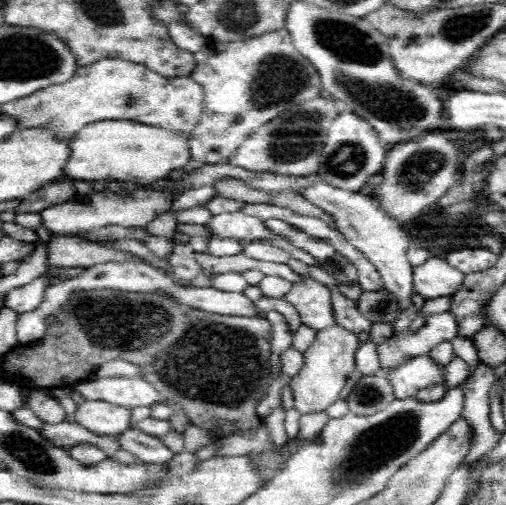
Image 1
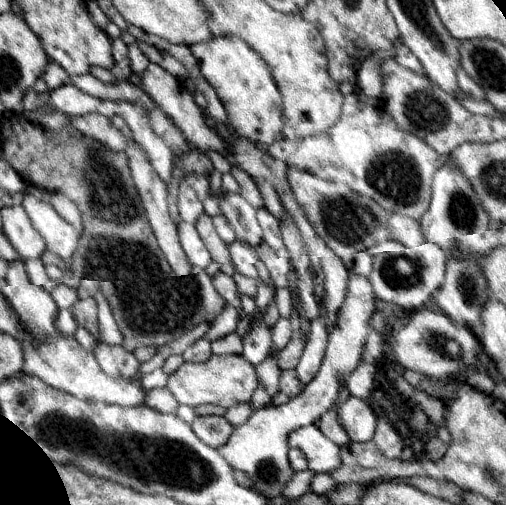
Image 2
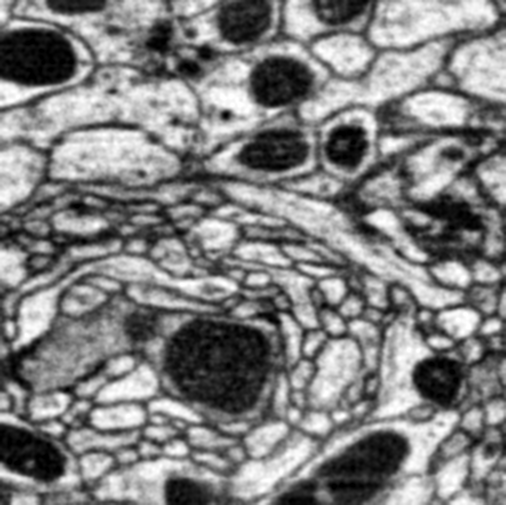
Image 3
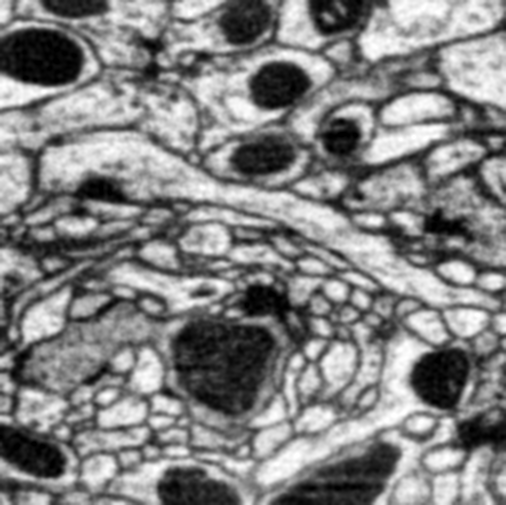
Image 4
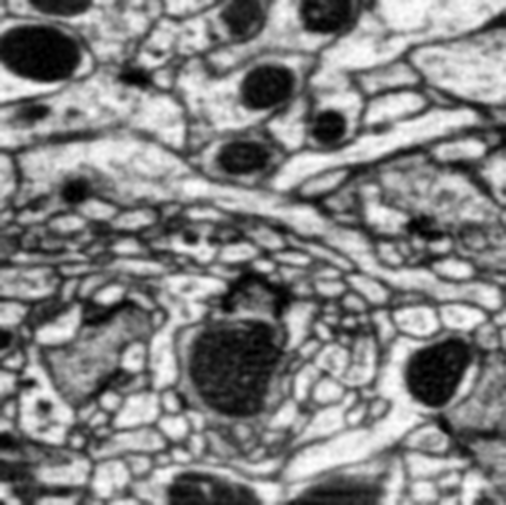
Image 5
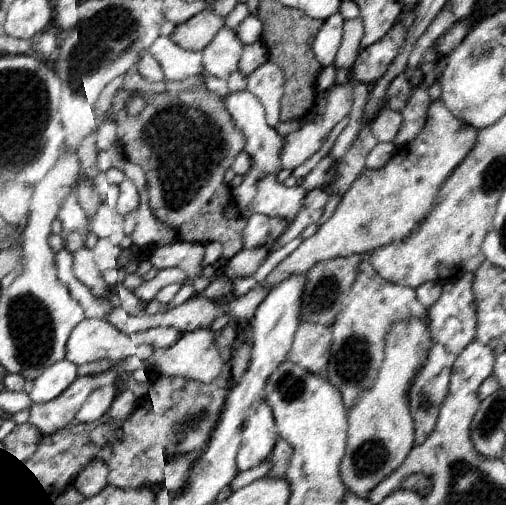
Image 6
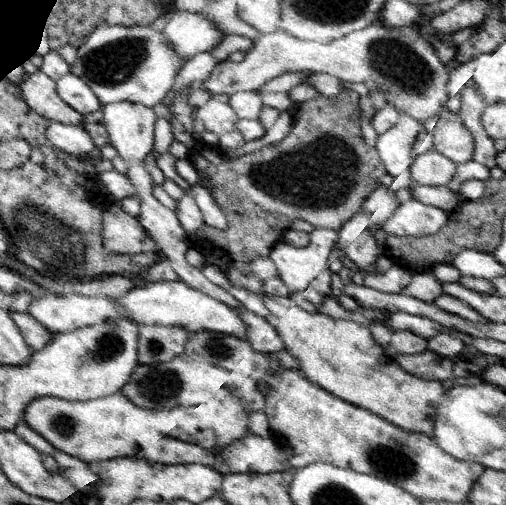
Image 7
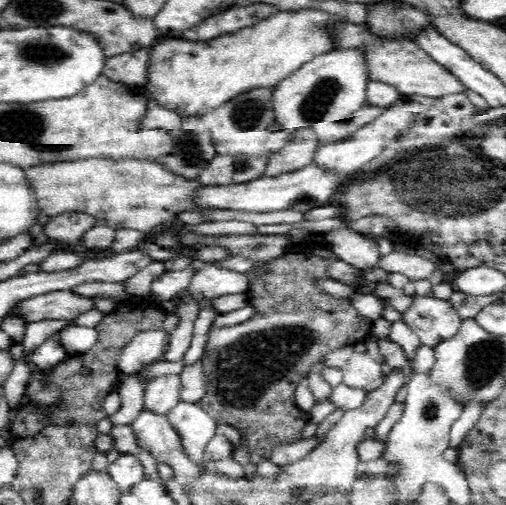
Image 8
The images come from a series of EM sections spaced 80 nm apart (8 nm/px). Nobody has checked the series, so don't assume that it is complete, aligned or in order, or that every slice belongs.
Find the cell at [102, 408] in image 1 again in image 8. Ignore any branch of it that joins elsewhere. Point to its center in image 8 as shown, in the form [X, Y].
[164, 393]

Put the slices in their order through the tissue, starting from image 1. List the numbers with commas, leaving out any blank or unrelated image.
1, 2, 3, 4, 5, 6, 7, 8

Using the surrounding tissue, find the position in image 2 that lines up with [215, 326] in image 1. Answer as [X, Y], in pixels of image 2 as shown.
[157, 265]

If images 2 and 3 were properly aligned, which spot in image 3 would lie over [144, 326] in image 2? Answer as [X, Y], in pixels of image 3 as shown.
[245, 397]

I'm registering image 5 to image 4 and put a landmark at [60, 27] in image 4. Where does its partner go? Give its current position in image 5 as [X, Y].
[51, 23]

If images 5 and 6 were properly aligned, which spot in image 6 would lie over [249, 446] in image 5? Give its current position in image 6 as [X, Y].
[121, 104]

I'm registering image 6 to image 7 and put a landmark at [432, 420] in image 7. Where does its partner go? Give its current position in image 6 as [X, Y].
[464, 119]

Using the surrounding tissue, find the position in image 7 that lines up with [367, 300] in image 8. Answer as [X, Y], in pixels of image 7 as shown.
[179, 174]

